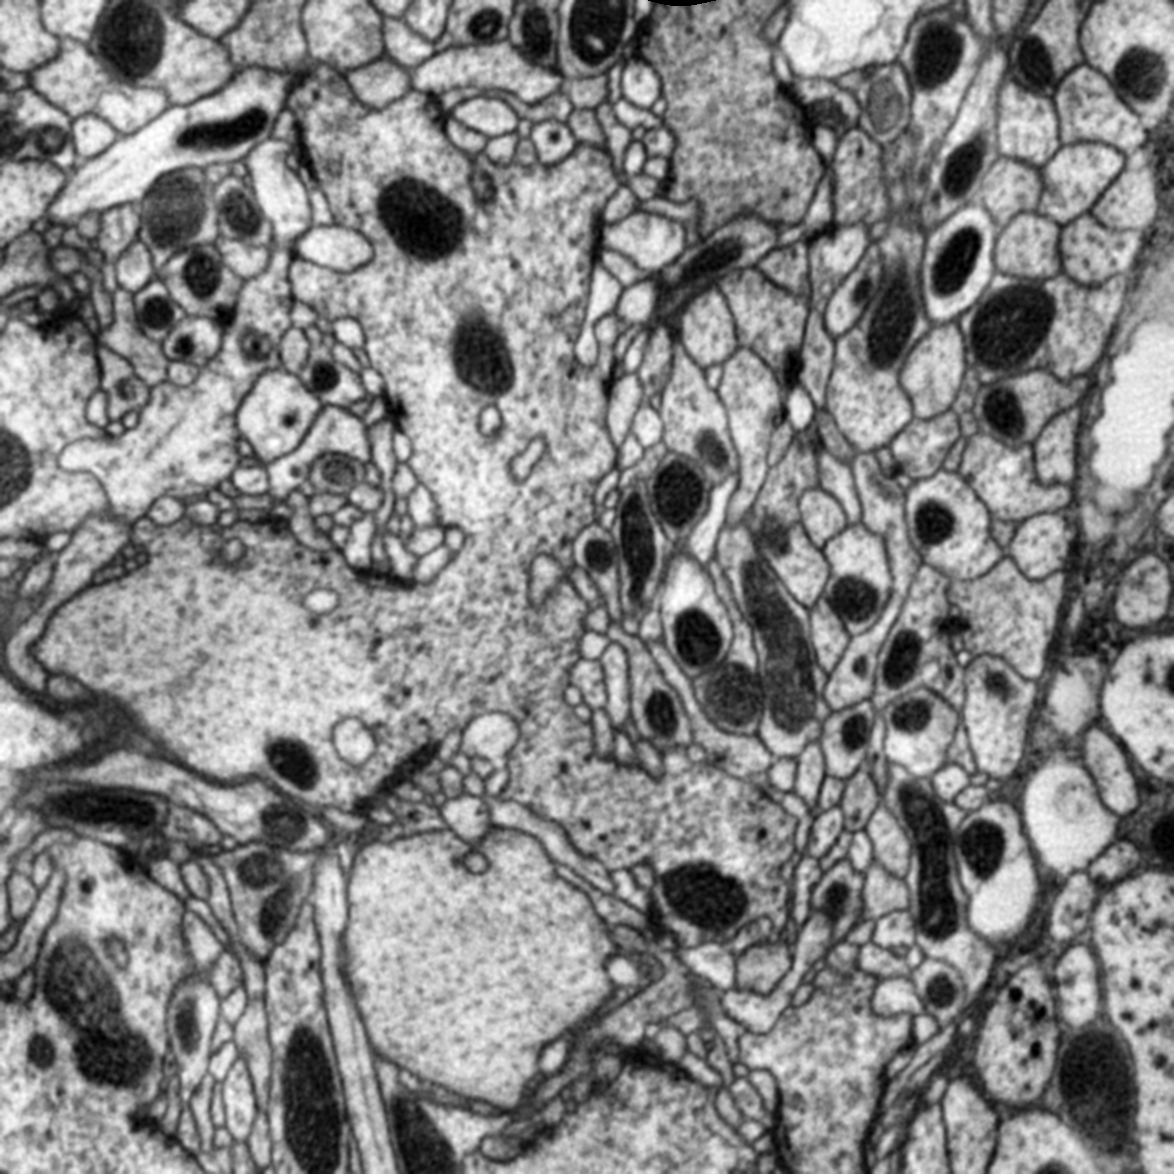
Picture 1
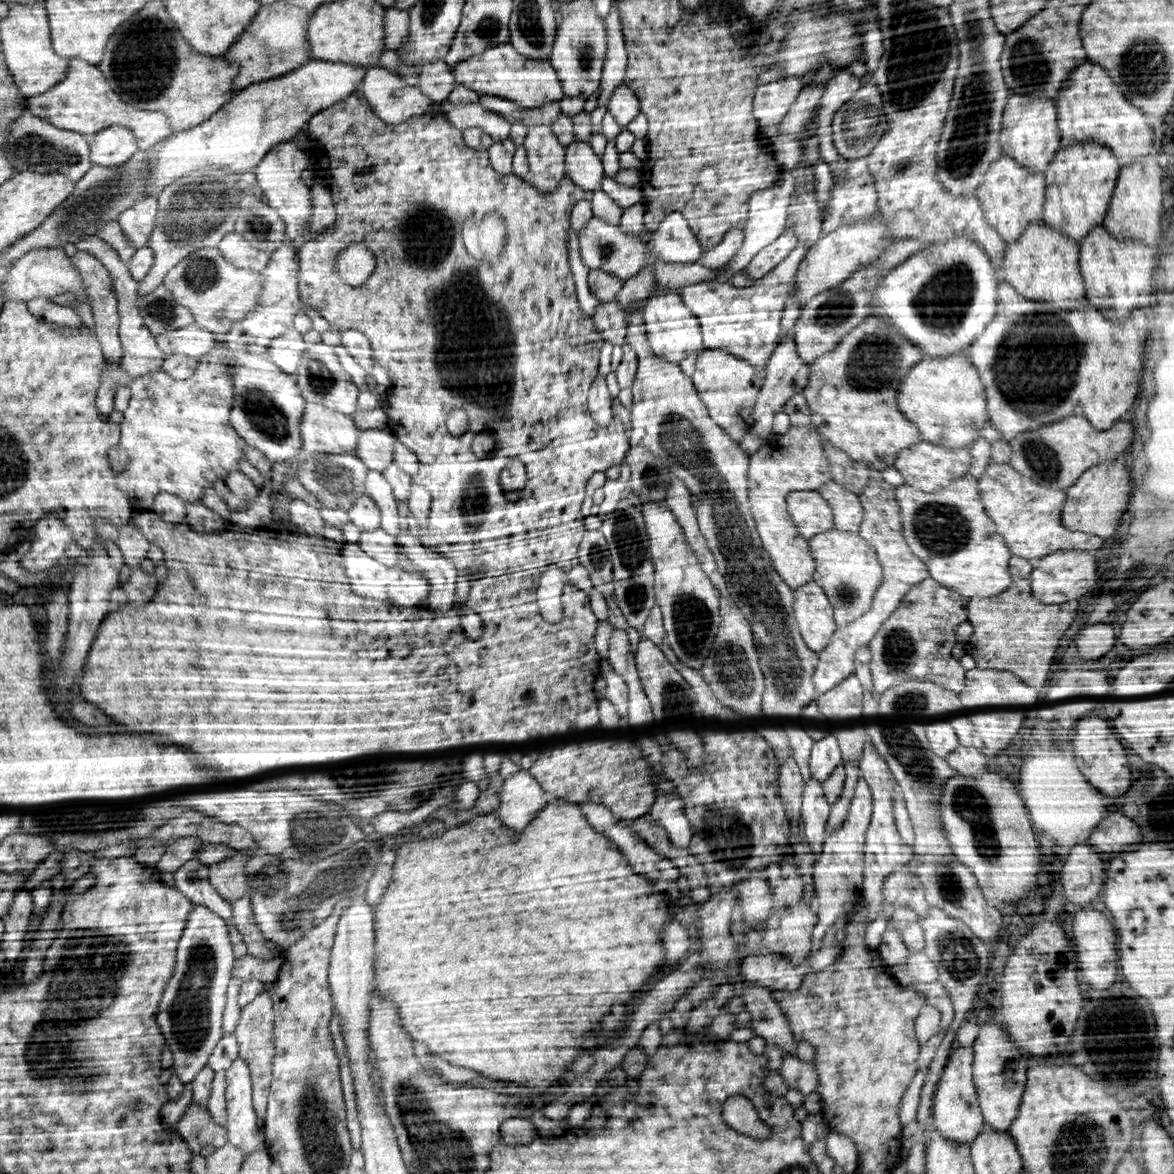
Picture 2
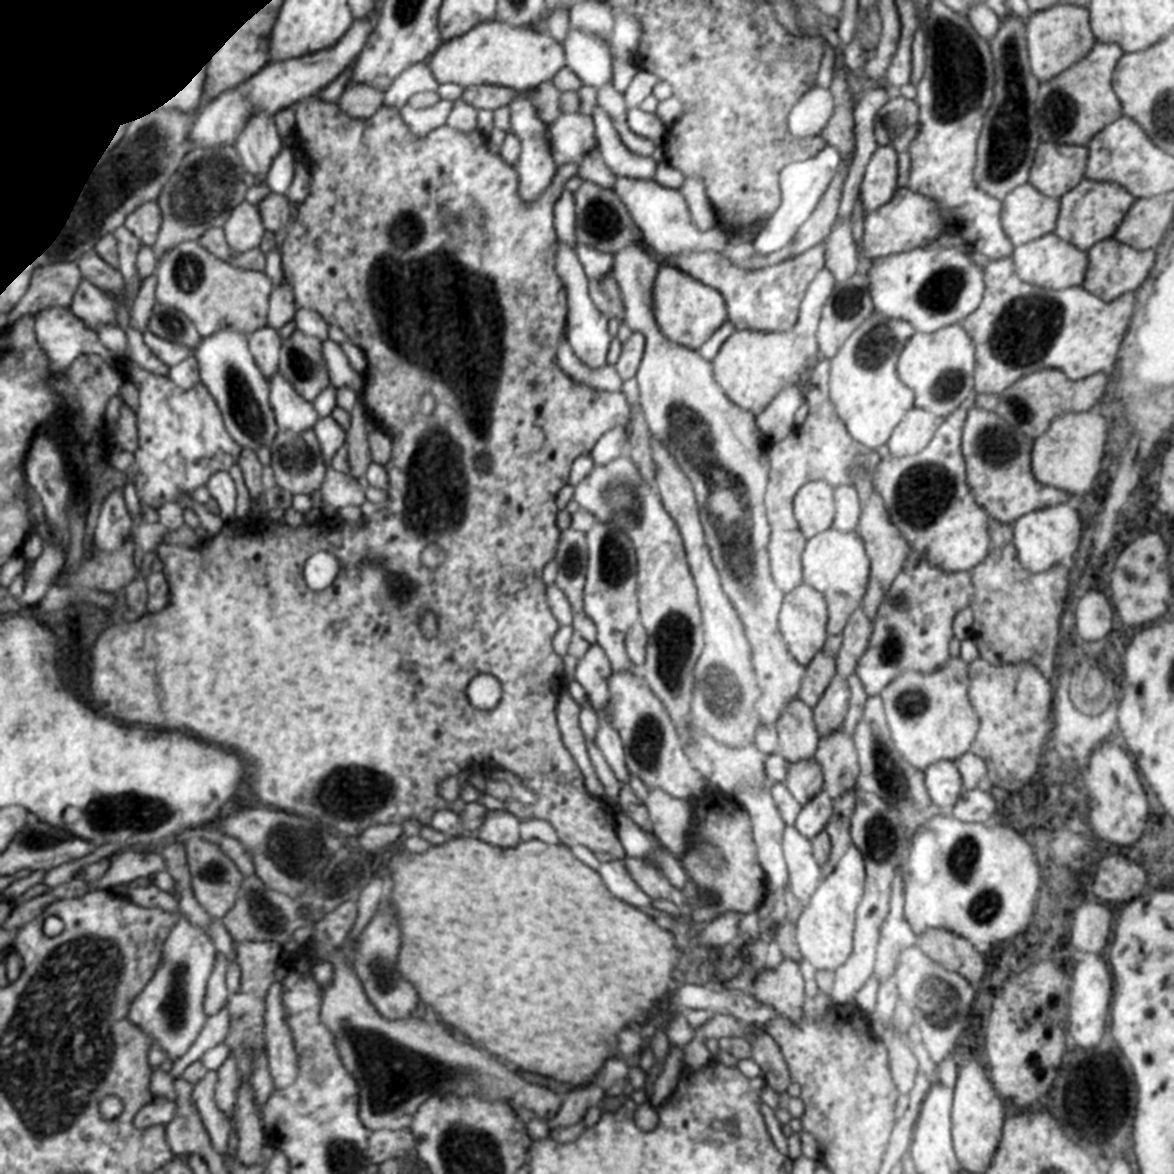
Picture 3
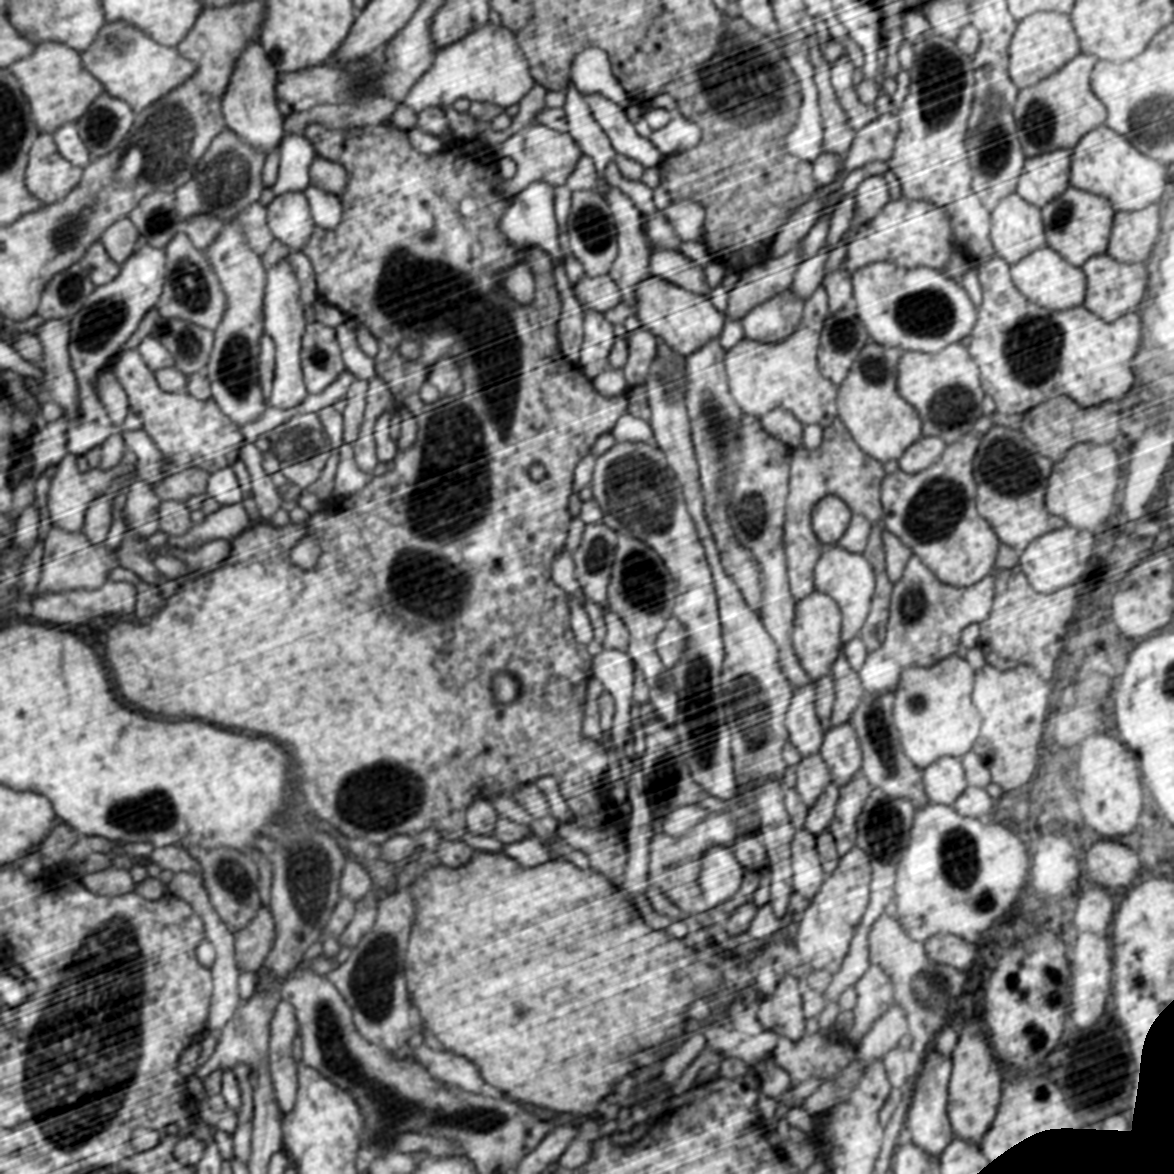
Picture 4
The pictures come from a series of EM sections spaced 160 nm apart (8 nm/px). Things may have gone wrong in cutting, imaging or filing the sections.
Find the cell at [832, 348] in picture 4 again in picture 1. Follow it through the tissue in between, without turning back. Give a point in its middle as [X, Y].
[850, 300]

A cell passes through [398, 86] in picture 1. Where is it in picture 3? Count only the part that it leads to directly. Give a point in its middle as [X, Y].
[360, 101]

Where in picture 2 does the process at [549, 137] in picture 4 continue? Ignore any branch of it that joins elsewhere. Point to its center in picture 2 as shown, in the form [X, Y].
[581, 164]

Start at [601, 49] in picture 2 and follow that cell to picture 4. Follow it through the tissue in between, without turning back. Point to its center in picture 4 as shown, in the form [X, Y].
[623, 135]

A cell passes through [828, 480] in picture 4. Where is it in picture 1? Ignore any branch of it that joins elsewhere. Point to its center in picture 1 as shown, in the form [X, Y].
[777, 528]

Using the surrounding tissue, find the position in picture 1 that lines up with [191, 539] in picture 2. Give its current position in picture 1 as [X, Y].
[183, 535]

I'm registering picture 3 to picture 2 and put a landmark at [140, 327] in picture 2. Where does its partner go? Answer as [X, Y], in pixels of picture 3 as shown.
[142, 333]

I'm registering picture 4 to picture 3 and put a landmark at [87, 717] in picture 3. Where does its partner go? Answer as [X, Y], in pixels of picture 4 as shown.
[82, 703]

